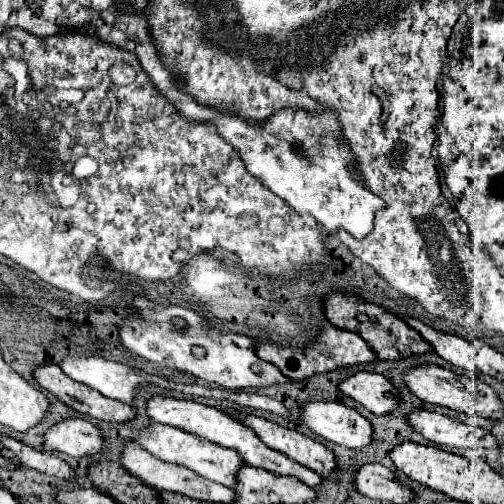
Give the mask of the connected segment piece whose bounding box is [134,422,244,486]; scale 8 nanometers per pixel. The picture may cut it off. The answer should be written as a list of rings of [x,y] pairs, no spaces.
[[[148,424],[144,430],[140,430],[136,436],[134,436],[134,442],[138,446],[142,446],[144,450],[148,450],[150,454],[158,456],[162,462],[170,462],[170,464],[178,464],[178,466],[184,466],[208,480],[214,480],[214,482],[220,482],[224,486],[234,486],[234,478],[236,478],[236,472],[238,468],[244,464],[238,456],[238,452],[232,452],[230,448],[222,448],[218,444],[212,444],[208,440],[200,440],[198,436],[192,436],[180,428],[174,428],[174,426],[164,426],[164,424]]]

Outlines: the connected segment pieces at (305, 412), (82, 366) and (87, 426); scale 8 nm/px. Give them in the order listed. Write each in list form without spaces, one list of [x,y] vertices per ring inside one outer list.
[[[306,402],[300,406],[300,420],[318,436],[348,446],[348,448],[362,448],[370,442],[372,438],[372,428],[370,422],[360,416],[354,408],[348,408],[342,402]]]
[[[66,356],[58,366],[68,378],[96,388],[108,398],[124,400],[126,404],[132,404],[134,400],[134,380],[126,382],[126,374],[130,378],[134,372],[120,362],[106,360],[102,356]]]
[[[64,418],[42,434],[44,450],[58,450],[68,456],[84,456],[102,450],[100,430],[84,418]]]

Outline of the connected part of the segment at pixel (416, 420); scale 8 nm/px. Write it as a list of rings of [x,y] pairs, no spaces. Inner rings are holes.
[[[412,410],[412,414],[406,416],[410,426],[420,432],[426,440],[434,444],[444,446],[456,446],[456,448],[496,448],[498,442],[492,438],[492,434],[484,432],[482,428],[472,428],[462,422],[454,422],[448,416],[428,412],[428,410]]]

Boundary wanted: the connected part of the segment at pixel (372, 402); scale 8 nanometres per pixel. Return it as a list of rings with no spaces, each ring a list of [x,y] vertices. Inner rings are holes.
[[[356,372],[344,378],[338,386],[344,396],[360,402],[374,414],[388,414],[398,402],[398,392],[390,380],[376,372]]]

